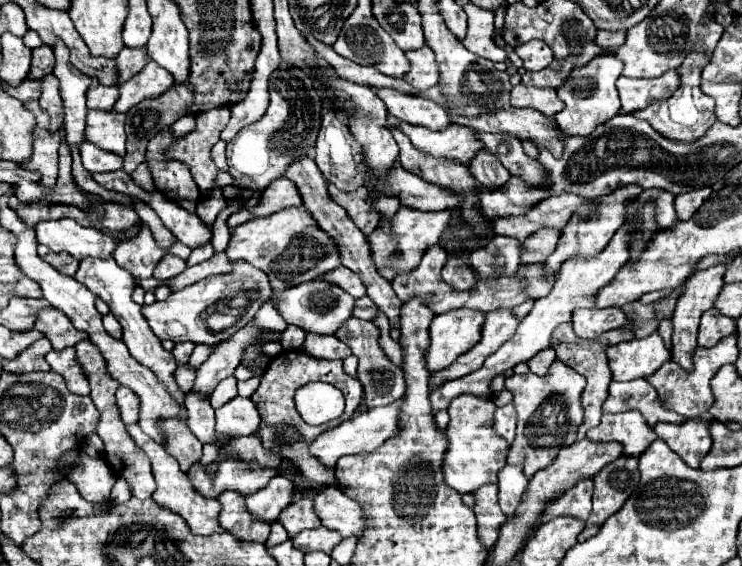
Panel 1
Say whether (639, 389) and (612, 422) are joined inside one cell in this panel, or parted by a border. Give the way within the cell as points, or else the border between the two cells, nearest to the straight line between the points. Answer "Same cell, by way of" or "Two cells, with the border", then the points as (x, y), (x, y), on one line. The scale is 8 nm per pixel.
Two cells, with the border (602, 414), (637, 410), (643, 415), (645, 423), (648, 423), (649, 427), (653, 428)

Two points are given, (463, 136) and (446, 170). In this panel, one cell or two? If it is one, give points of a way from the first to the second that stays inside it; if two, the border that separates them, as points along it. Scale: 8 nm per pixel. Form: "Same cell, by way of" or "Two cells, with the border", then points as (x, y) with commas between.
Two cells, with the border (391, 130), (394, 128), (400, 129), (409, 138), (413, 147), (420, 149), (427, 155), (450, 159), (469, 166)

